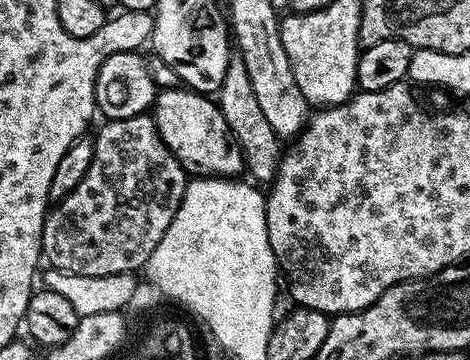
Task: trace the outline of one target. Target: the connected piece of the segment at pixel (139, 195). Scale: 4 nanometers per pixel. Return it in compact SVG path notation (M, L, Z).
M147 113L136 117L128 117L127 119L111 119L103 122L103 124L103 127L98 131L98 135L93 136L92 165L88 165L88 173L84 177L84 181L80 181L80 185L76 185L76 189L72 189L57 205L51 206L47 210L46 220L42 226L42 254L45 262L50 262L49 266L53 270L63 271L69 275L79 275L80 277L92 277L93 279L108 277L109 275L122 277L125 276L125 271L134 271L137 267L138 270L145 268L148 257L156 249L156 245L160 245L160 237L164 237L168 225L172 225L172 217L184 197L188 182L187 173L180 165L180 161L176 161L176 157L170 152L168 145L164 145L164 141L154 124L153 114Z

